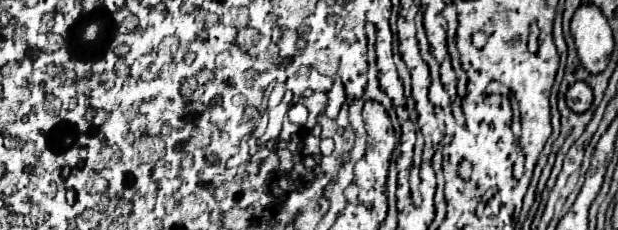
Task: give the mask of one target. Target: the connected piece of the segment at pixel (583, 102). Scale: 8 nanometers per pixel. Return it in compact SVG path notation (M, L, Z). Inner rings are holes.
M586 82L572 84L566 92L566 104L570 110L574 110L578 114L588 110L588 106L592 104L592 88Z

